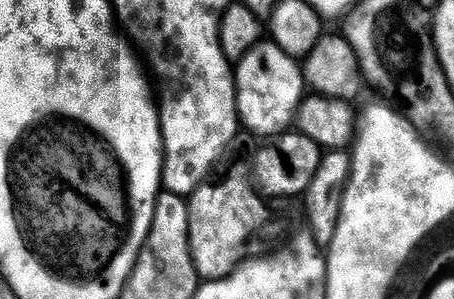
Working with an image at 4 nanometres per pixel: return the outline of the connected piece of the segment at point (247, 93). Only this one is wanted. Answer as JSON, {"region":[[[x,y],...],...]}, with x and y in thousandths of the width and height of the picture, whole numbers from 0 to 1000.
{"region":[[[575,140],[518,217],[520,371],[526,398],[573,455],[615,458],[645,421],[643,398],[661,361],[674,311],[674,271],[663,227],[604,140]]]}

